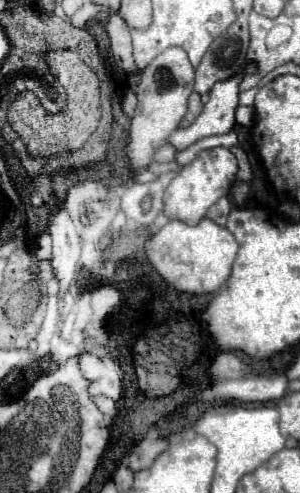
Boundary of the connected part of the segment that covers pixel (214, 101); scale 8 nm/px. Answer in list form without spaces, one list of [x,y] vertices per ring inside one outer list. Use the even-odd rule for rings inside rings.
[[[233,75],[225,81],[219,81],[211,89],[211,97],[205,103],[201,115],[193,121],[193,125],[187,129],[177,129],[169,137],[169,143],[181,151],[203,137],[231,131],[235,125],[239,81],[241,81],[241,75]]]

